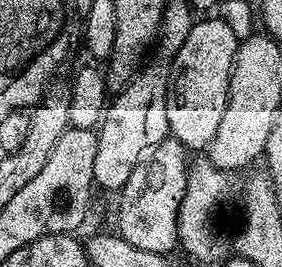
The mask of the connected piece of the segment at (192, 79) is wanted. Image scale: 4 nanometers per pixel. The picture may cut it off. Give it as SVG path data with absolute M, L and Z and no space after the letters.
M200 19L203 19L200 23L199 20L192 22L189 37L185 37L185 45L177 49L167 84L169 135L177 138L191 153L207 149L217 133L221 117L225 114L231 70L241 42L223 19Z

